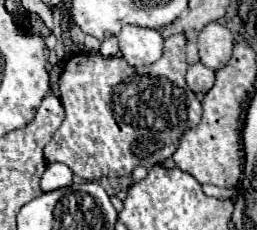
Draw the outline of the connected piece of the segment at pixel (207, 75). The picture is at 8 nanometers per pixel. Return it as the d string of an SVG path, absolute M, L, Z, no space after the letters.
M194 63L188 67L186 83L194 93L206 93L214 85L214 71L202 63Z

